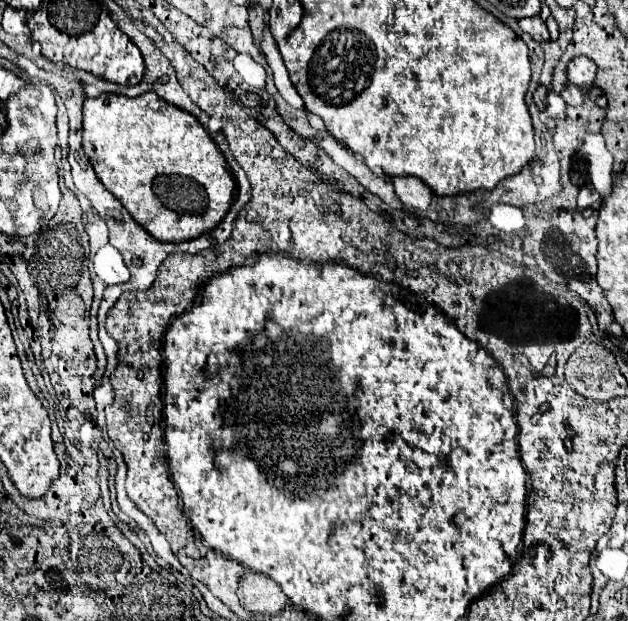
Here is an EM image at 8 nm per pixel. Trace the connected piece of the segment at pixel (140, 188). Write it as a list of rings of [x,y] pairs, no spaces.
[[[153,92],[135,98],[119,94],[87,98],[83,106],[83,148],[105,188],[161,242],[183,242],[211,232],[233,204],[233,188],[237,188],[237,184],[233,182],[223,152],[213,144],[209,132],[193,114],[165,102]]]

